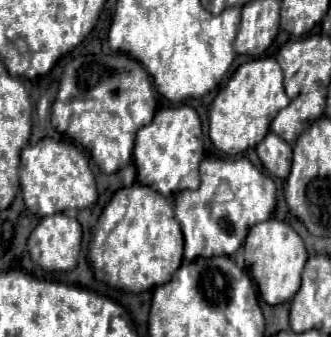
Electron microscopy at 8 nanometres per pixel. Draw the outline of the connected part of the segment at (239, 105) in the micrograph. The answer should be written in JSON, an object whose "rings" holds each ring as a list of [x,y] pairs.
{"rings":[[[273,56],[241,64],[229,82],[219,90],[209,108],[209,138],[223,154],[235,156],[247,148],[255,148],[269,132],[275,114],[289,104],[283,88],[283,70]]]}

